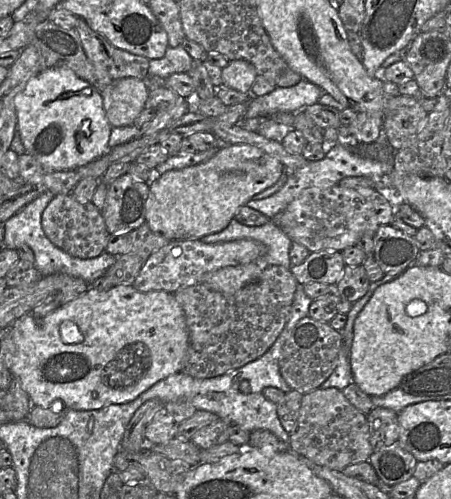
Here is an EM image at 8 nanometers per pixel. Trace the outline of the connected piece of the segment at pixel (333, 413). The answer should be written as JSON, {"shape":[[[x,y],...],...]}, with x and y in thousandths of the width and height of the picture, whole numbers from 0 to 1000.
{"shape":[[[707,778],[672,790],[659,856],[643,872],[639,890],[656,910],[747,944],[812,926],[827,908],[814,832],[787,818],[745,778]]]}

